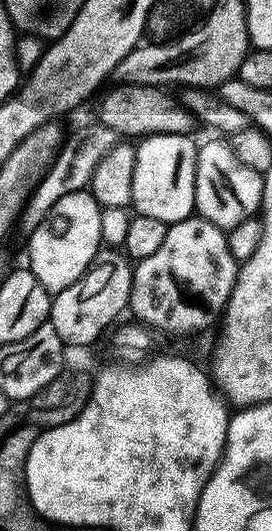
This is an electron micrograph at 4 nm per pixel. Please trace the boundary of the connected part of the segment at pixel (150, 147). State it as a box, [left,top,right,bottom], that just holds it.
[130,134,199,225]

